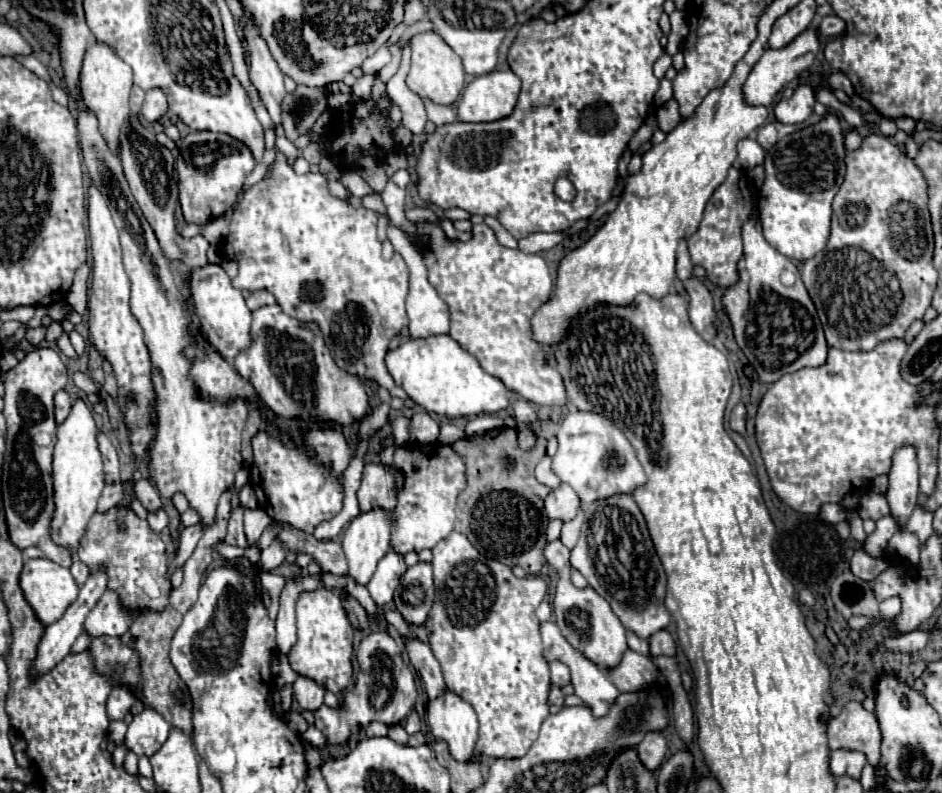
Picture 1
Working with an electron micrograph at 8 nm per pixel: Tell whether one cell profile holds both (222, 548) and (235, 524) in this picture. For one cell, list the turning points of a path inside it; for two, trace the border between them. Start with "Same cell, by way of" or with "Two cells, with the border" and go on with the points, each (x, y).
Two cells, with the border (225, 541), (227, 544), (246, 549)

